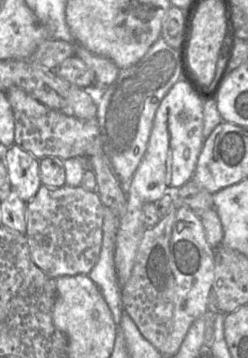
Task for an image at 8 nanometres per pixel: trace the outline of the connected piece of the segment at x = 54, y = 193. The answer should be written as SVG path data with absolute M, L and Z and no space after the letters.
M41 184L37 194L26 204L26 239L31 258L36 266L51 278L61 276L88 275L99 260L103 240L104 205L96 191L88 191L81 186L63 185L48 188Z

